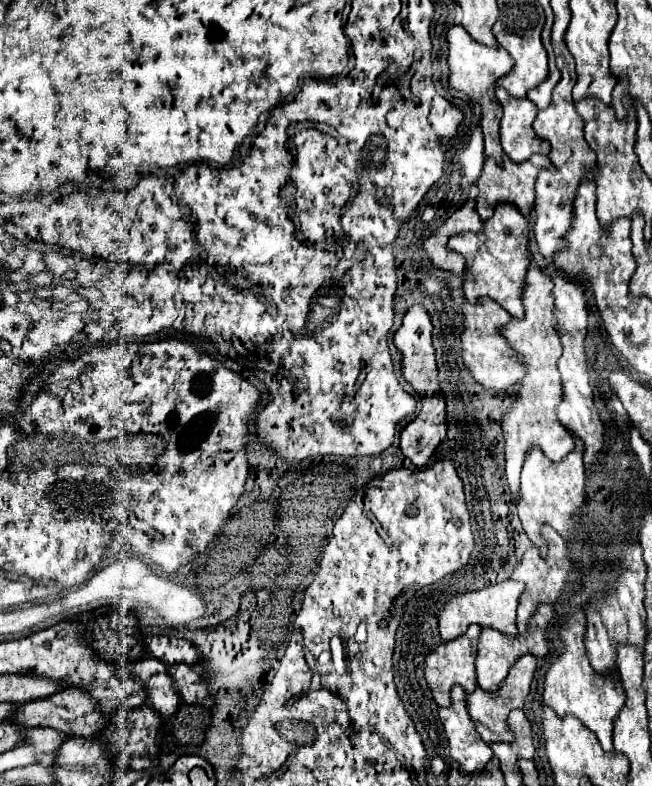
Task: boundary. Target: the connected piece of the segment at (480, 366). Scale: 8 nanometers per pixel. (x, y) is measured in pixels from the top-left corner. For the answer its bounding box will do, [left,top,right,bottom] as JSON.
[460,297,524,391]

